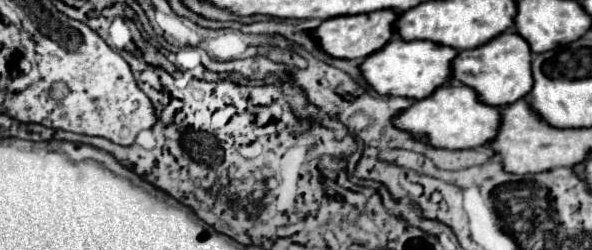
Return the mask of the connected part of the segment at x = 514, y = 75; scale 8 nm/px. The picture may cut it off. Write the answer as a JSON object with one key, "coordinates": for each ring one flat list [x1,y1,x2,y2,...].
{"coordinates":[[507,30,473,50,461,50,451,64,451,78,473,88,477,100,487,106,499,108,517,102,519,98,525,98,531,90,531,50,527,42,519,38,519,34]]}

